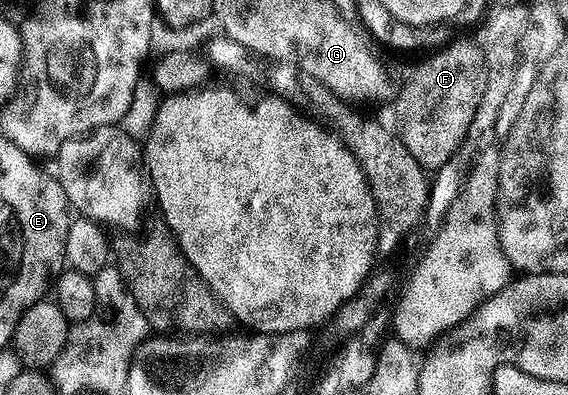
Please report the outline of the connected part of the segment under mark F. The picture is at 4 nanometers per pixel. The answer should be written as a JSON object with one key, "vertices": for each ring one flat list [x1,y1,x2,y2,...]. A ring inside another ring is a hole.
{"vertices":[[473,39,453,41,450,45,445,43,430,53,433,54,410,75,409,82,402,89,400,86,396,94,397,125,395,124,395,132,400,137,403,146,407,147,424,170,436,171,452,157,458,156,457,148,464,143,465,136,470,136,472,120,477,110,480,109,480,101,483,99,488,75,485,70,484,52]]}

